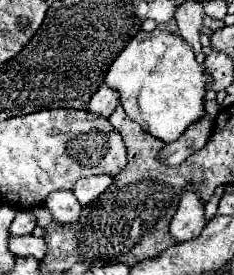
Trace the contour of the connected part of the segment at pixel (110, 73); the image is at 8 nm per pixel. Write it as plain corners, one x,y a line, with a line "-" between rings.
141,30
115,58
105,76
105,84
119,92
119,104
125,114
163,142
177,140
187,126
205,114
203,96
207,80
209,76
197,64
191,46
181,36
163,30

